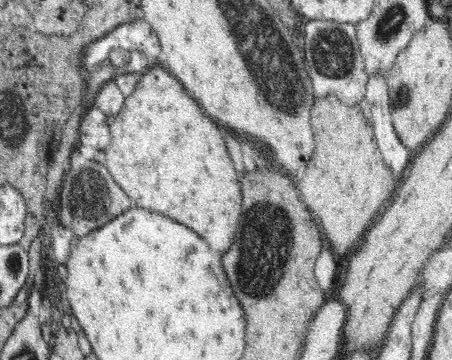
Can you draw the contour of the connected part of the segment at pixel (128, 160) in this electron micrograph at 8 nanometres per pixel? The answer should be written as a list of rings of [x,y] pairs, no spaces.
[[[156,62],[152,63],[151,67],[149,67],[144,74],[141,74],[136,89],[131,96],[124,99],[124,105],[122,105],[120,113],[116,113],[114,122],[109,125],[109,131],[112,143],[109,143],[105,149],[105,166],[108,168],[110,175],[116,179],[115,182],[126,191],[126,195],[128,195],[136,205],[146,207],[146,209],[152,209],[152,211],[158,211],[158,213],[162,213],[162,215],[168,215],[170,219],[174,219],[174,221],[185,225],[185,227],[191,229],[206,241],[206,243],[210,245],[210,249],[216,251],[216,253],[226,253],[226,251],[232,247],[236,236],[236,229],[238,229],[238,223],[240,223],[243,205],[243,193],[239,174],[236,175],[236,168],[232,165],[232,161],[228,159],[228,149],[226,149],[226,145],[224,145],[224,139],[222,139],[220,129],[210,121],[210,117],[208,117],[195,100],[185,92],[182,84],[168,69],[159,62]]]

